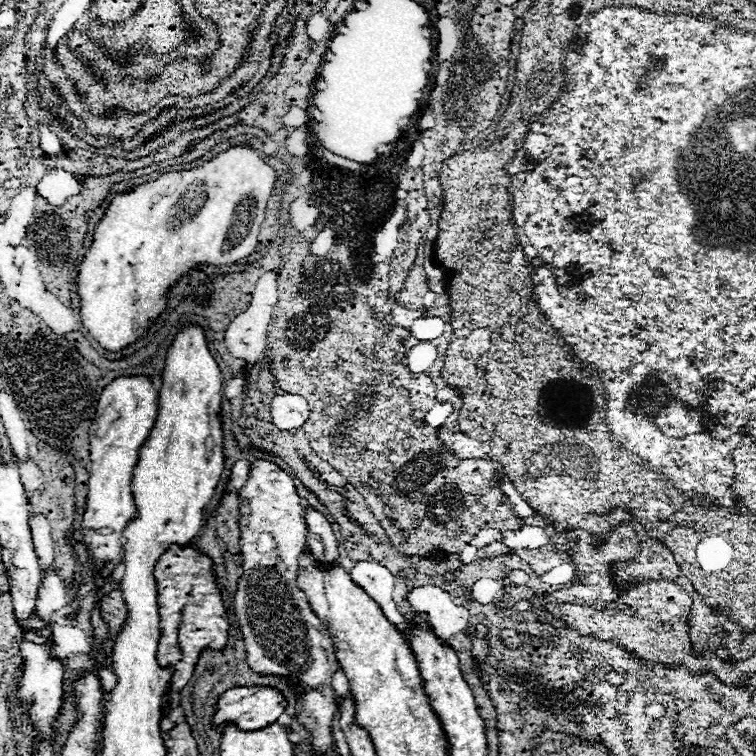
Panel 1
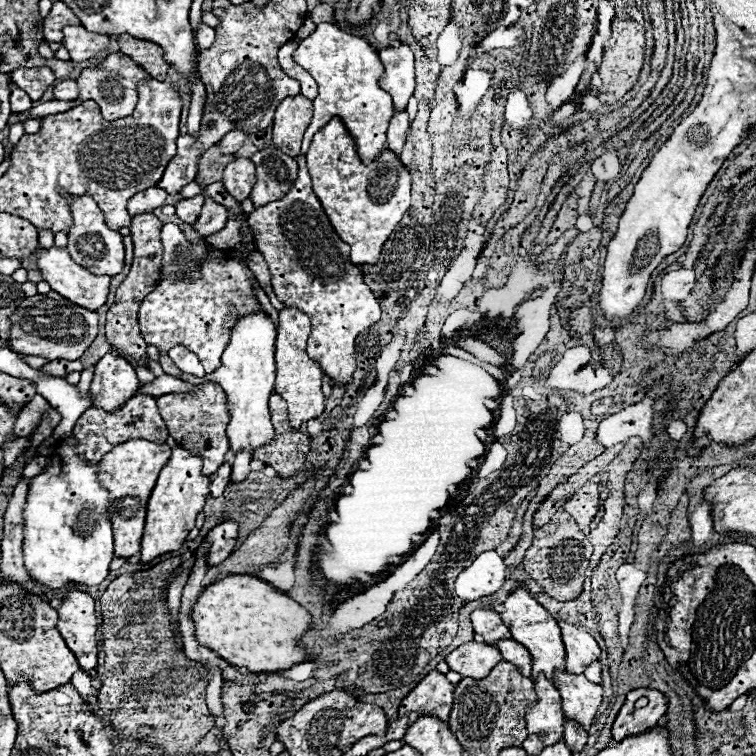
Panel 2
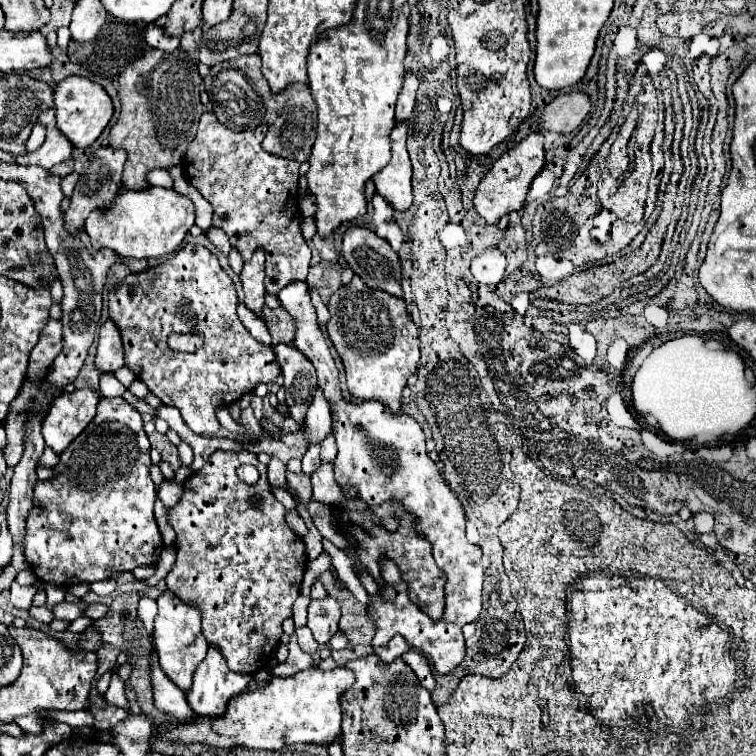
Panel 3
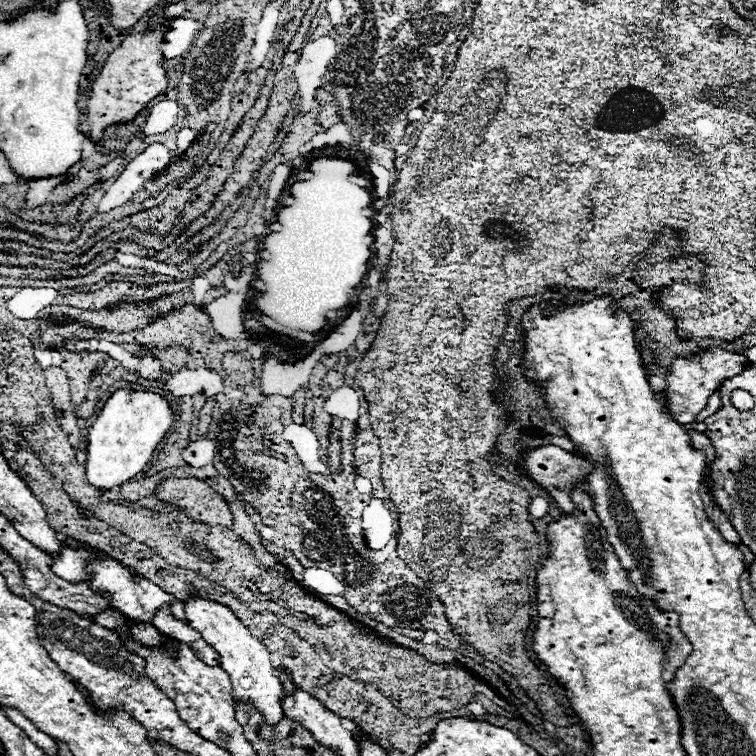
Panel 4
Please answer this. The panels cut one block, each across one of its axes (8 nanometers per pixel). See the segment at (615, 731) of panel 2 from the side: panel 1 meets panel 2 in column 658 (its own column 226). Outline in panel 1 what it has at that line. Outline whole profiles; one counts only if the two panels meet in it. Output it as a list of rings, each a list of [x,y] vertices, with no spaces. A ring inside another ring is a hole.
[[[240,686],[226,690],[218,700],[214,726],[230,720],[242,730],[258,730],[276,722],[286,712],[286,698],[270,686]]]

